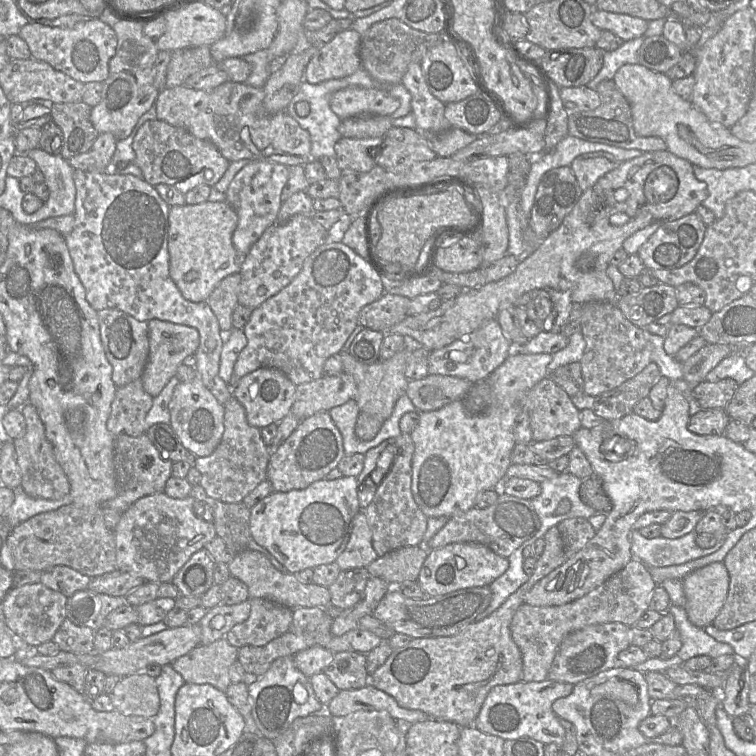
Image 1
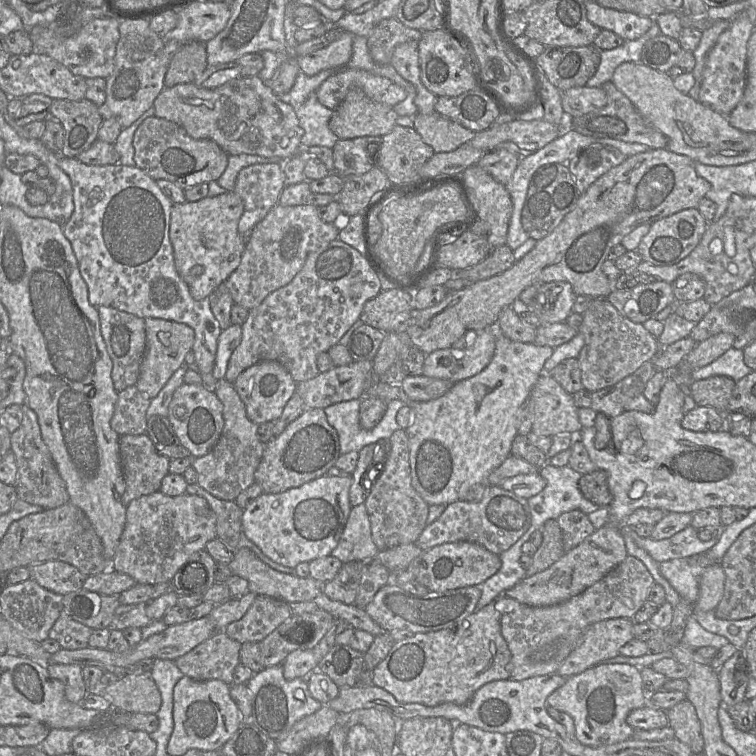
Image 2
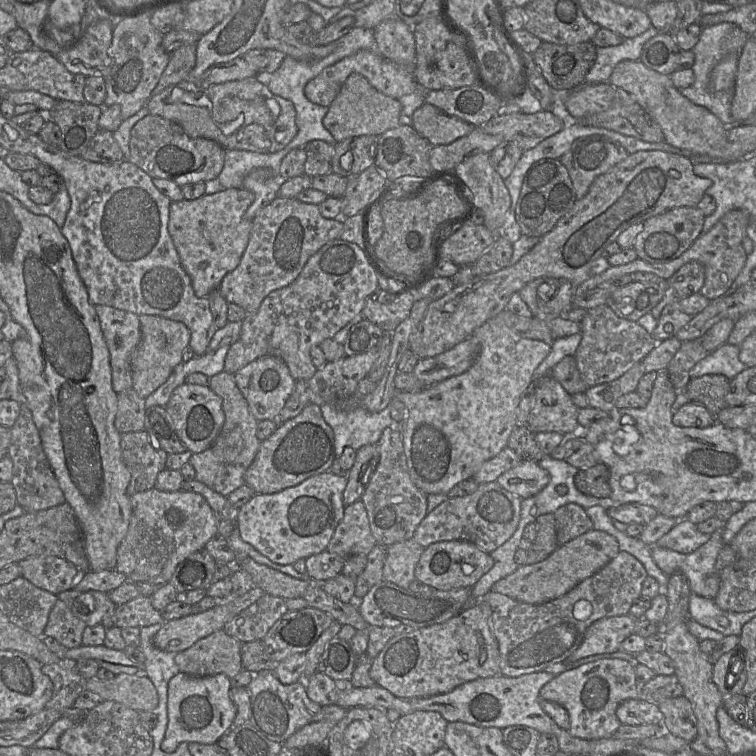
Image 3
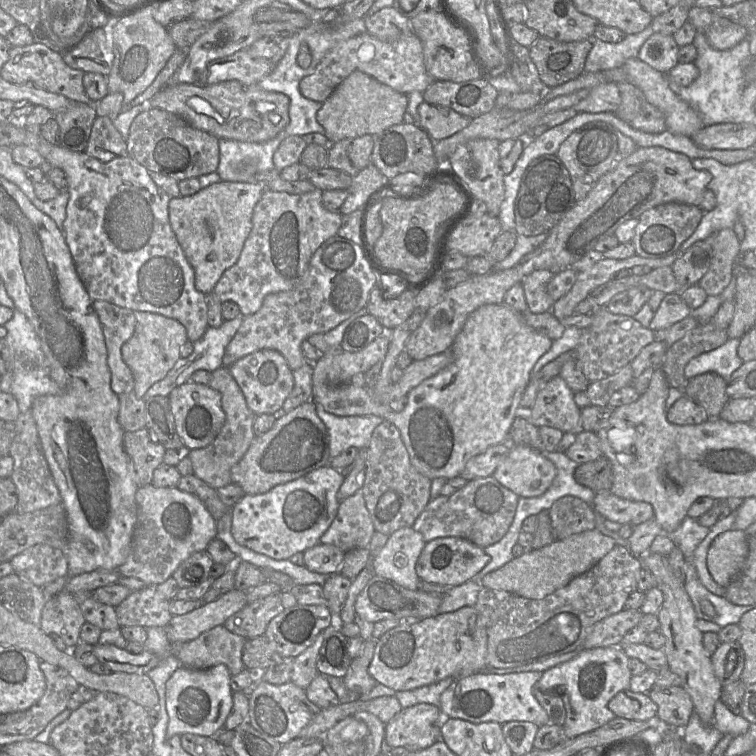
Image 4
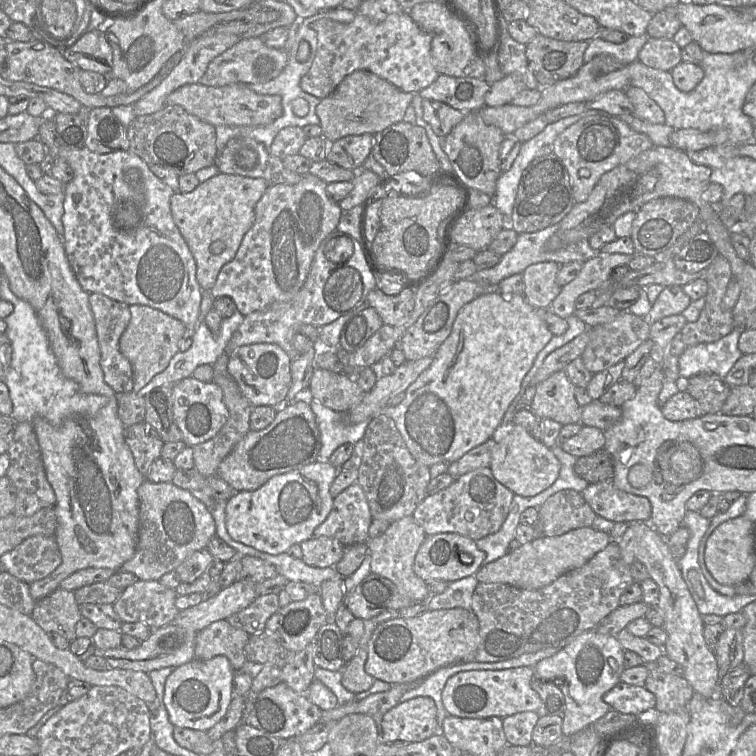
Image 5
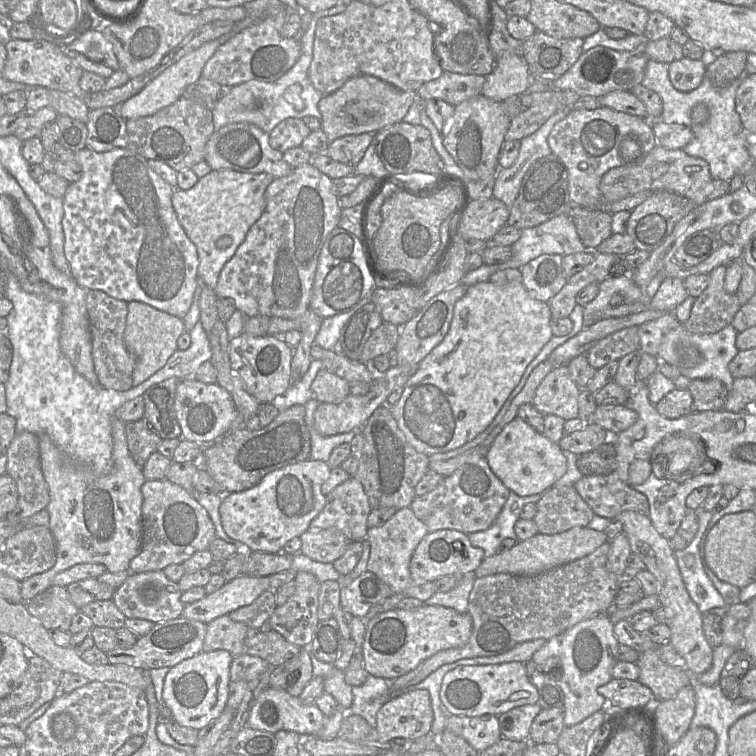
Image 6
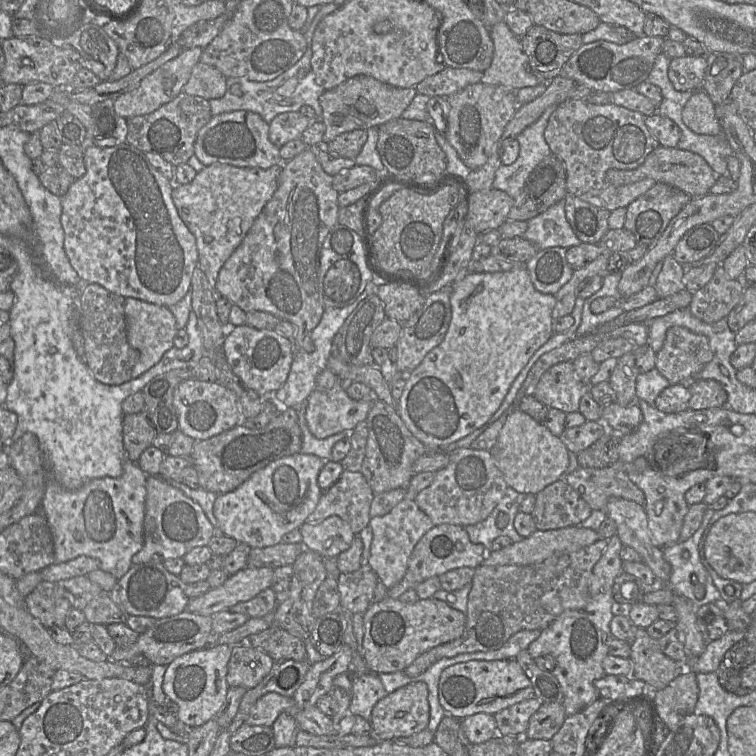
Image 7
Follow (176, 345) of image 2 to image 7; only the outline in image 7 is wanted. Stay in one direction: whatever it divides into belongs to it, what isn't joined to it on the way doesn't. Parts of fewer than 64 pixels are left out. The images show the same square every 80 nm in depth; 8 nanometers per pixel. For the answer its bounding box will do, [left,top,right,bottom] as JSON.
[125,298,178,379]

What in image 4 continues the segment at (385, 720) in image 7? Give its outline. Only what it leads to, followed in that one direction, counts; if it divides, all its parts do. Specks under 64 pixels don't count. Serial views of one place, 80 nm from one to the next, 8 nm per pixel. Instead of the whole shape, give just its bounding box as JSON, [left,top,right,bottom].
[385,703,442,751]

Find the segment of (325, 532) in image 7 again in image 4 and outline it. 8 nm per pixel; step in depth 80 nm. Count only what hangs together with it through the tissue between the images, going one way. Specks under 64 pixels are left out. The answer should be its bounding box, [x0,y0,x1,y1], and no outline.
[303,542,344,575]

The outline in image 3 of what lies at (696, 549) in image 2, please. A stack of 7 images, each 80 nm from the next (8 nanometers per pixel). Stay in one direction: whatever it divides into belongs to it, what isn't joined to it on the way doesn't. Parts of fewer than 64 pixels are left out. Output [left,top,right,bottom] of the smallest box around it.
[654,518,710,554]

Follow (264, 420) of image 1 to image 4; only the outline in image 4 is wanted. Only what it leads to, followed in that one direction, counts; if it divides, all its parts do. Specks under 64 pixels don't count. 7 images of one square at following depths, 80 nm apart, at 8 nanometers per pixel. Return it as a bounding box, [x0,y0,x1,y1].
[229,349,293,419]

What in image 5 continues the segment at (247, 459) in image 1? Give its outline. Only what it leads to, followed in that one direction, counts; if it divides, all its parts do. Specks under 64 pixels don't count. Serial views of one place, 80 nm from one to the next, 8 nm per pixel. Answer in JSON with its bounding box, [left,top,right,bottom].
[193,369,253,477]

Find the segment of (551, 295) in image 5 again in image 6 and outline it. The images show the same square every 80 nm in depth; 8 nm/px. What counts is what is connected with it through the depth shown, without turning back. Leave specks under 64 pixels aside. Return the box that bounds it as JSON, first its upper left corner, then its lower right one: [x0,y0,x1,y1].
[520,254,567,302]

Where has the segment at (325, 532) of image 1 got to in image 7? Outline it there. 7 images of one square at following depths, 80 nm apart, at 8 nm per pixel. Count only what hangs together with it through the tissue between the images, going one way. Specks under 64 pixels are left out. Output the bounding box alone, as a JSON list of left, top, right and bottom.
[213,455,324,548]

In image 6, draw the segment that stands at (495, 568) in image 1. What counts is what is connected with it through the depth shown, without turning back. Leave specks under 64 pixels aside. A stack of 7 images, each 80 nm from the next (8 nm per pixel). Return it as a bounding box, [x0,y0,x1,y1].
[410,529,484,583]

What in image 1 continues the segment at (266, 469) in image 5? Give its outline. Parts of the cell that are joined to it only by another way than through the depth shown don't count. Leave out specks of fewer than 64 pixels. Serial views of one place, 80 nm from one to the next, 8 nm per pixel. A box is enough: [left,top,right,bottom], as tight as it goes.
[267,411,346,492]

